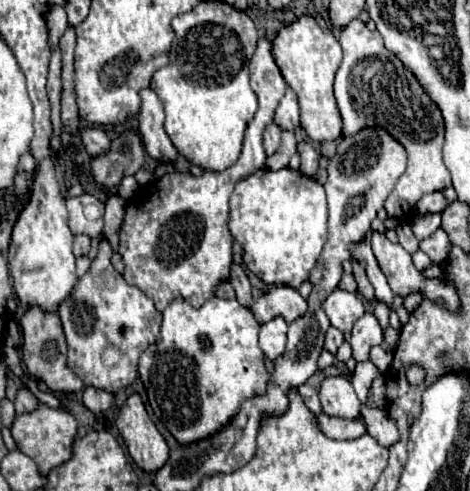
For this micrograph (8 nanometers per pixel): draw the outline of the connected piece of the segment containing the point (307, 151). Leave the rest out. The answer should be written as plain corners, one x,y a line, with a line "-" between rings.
300,143
300,145
298,145
298,153
300,153
300,157
302,157
300,171
306,173
308,177
312,177
312,175
318,171
318,161
320,161
318,151
316,151
310,143

